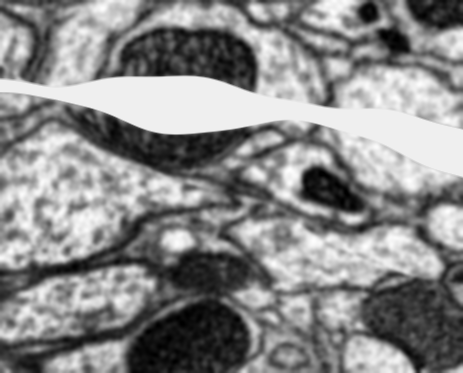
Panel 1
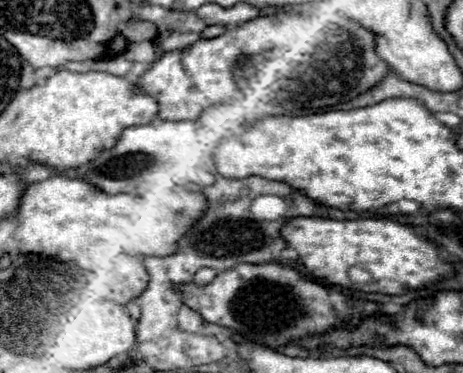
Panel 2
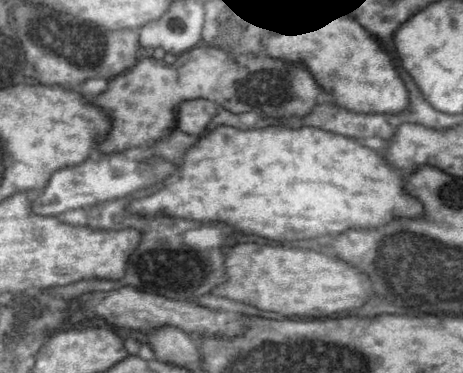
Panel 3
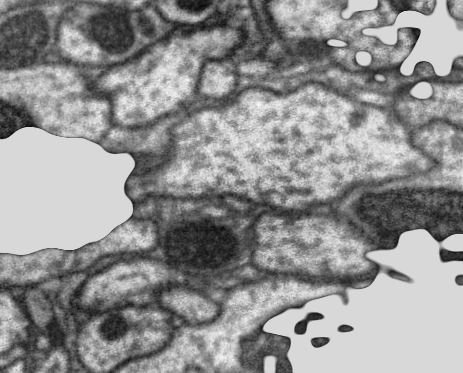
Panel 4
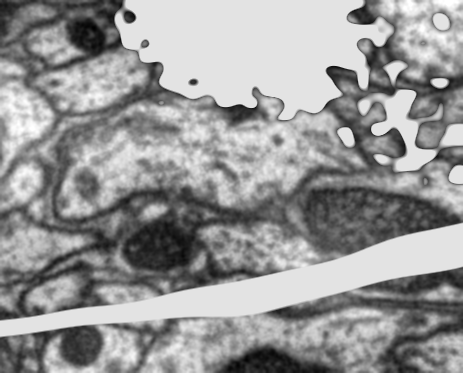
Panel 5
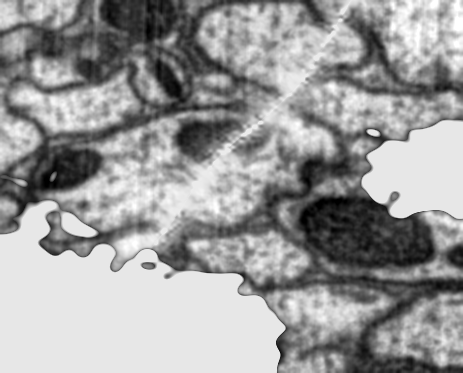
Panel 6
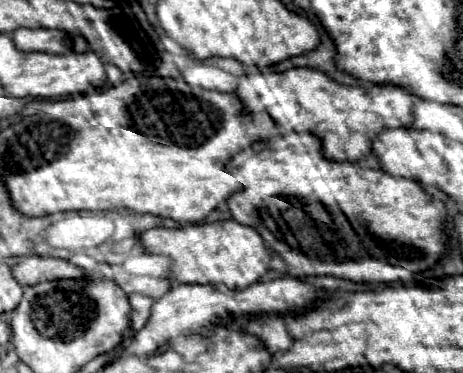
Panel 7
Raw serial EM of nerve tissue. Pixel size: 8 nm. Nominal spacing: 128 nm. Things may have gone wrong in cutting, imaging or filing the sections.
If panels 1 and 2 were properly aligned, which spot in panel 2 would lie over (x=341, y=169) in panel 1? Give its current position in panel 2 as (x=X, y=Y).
(x=148, y=140)

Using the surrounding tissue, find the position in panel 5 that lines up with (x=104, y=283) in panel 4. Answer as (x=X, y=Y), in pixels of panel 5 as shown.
(x=70, y=286)

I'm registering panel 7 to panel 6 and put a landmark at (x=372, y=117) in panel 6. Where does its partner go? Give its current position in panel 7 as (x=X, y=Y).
(x=336, y=110)

